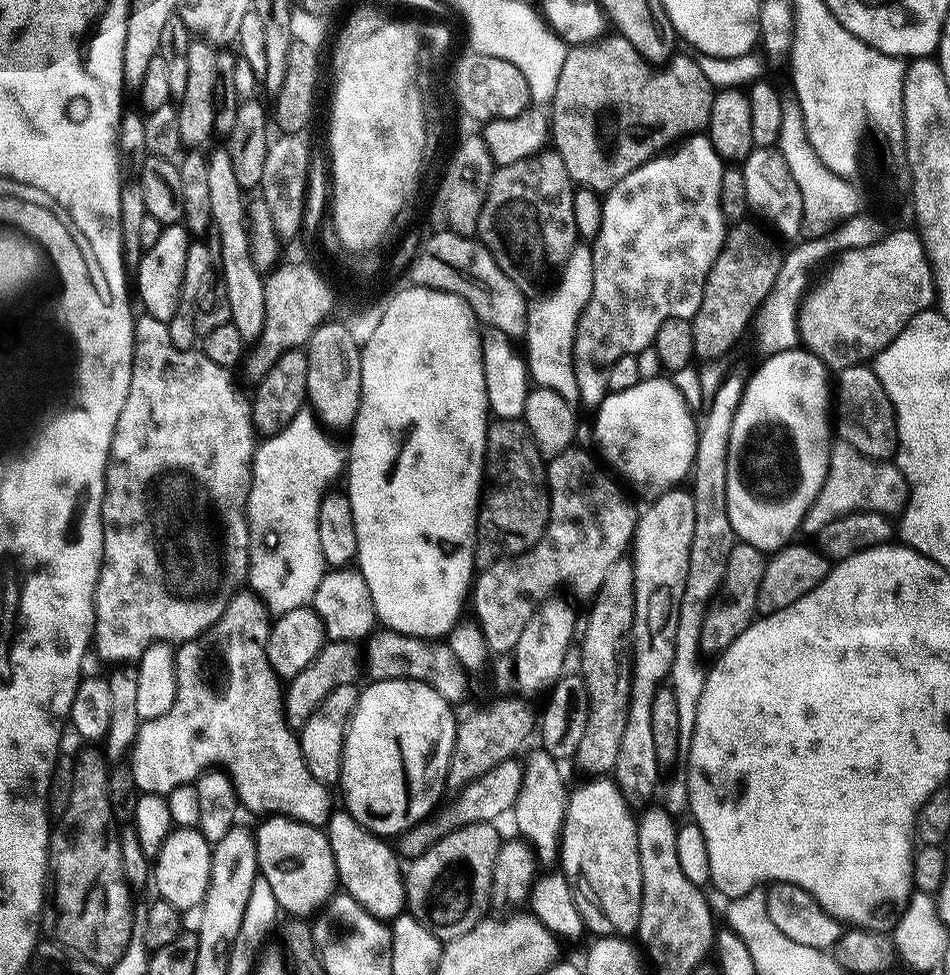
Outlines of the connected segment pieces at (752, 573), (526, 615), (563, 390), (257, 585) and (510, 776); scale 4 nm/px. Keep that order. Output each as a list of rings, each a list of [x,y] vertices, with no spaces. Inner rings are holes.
[[[736,542],[730,550],[728,565],[726,566],[724,580],[715,595],[702,622],[701,649],[705,653],[719,654],[752,625],[757,619],[756,603],[758,602],[758,586],[762,586],[762,574],[766,574],[768,560],[765,553],[759,552],[754,546],[743,542]]]
[[[573,446],[547,461],[548,525],[544,537],[530,550],[494,562],[494,566],[483,569],[475,577],[470,589],[470,612],[472,608],[476,615],[474,623],[484,635],[489,653],[511,653],[518,638],[522,638],[522,630],[526,630],[526,624],[536,613],[536,608],[553,594],[559,593],[556,592],[559,588],[569,588],[580,600],[587,601],[595,597],[606,578],[606,570],[610,570],[610,566],[614,566],[614,562],[618,562],[629,551],[636,535],[638,508],[628,501],[627,494],[596,465],[597,457],[593,456],[583,452],[579,446]]]
[[[578,246],[570,254],[554,287],[547,295],[540,298],[545,298],[545,300],[528,305],[526,359],[531,383],[541,388],[554,390],[554,394],[562,394],[562,398],[566,398],[566,402],[570,402],[574,406],[579,405],[581,401],[578,378],[574,374],[572,347],[576,341],[580,315],[584,313],[584,307],[590,302],[593,290],[594,262],[592,261],[591,247]]]
[[[301,410],[301,412],[292,419],[290,426],[286,426],[278,434],[261,439],[256,454],[252,458],[252,489],[248,495],[248,537],[250,538],[250,546],[248,547],[248,579],[246,584],[251,591],[256,593],[260,603],[264,605],[265,609],[267,609],[273,617],[282,616],[287,612],[298,610],[299,608],[309,607],[326,571],[326,565],[322,558],[322,546],[318,543],[320,505],[324,503],[326,497],[329,495],[330,489],[328,489],[328,487],[330,487],[339,476],[341,479],[342,473],[346,468],[345,453],[342,451],[342,448],[339,448],[339,446],[327,436],[327,434],[329,435],[325,425],[320,422],[314,411]]]
[[[513,758],[506,762],[498,762],[498,766],[494,766],[494,770],[482,774],[482,778],[478,778],[468,784],[467,787],[461,789],[455,795],[457,796],[456,802],[446,812],[441,814],[432,827],[423,829],[423,827],[417,826],[403,833],[402,840],[405,840],[408,844],[398,848],[399,855],[404,858],[421,856],[424,850],[418,846],[418,842],[422,842],[426,836],[435,839],[467,824],[496,822],[499,821],[499,816],[504,816],[507,812],[509,815],[516,807],[518,790],[522,790],[523,778],[524,766],[519,759]]]

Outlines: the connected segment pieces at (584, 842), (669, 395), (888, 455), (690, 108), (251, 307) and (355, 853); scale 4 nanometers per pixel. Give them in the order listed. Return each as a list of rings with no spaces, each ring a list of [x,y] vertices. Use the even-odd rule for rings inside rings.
[[[588,778],[585,784],[571,789],[564,831],[560,833],[559,867],[572,887],[572,897],[584,919],[587,931],[597,937],[631,937],[640,926],[642,906],[642,866],[638,862],[638,820],[633,809],[625,800],[620,787],[612,778]]]
[[[668,378],[641,380],[639,384],[630,386],[630,390],[609,392],[595,409],[596,444],[601,452],[599,455],[604,455],[630,483],[637,484],[640,488],[649,488],[652,494],[667,492],[687,481],[696,457],[697,421],[692,421],[692,412],[688,409],[683,394],[664,379]]]
[[[867,363],[839,369],[834,380],[834,432],[871,460],[893,459],[896,450],[896,411],[875,371]]]
[[[619,34],[610,36],[601,39],[598,43],[579,44],[569,47],[566,62],[562,62],[562,74],[558,77],[558,91],[554,94],[550,105],[550,140],[554,145],[554,150],[562,158],[562,162],[566,162],[566,170],[570,174],[573,185],[597,194],[606,194],[612,188],[616,188],[618,182],[622,182],[628,174],[638,170],[653,156],[663,153],[671,145],[668,143],[675,136],[681,135],[680,137],[683,137],[685,134],[696,134],[701,130],[707,129],[710,122],[710,110],[716,97],[714,85],[708,81],[706,74],[702,74],[699,63],[695,59],[691,60],[688,56],[676,54],[667,62],[657,66],[653,61],[647,60],[624,36]]]
[[[220,146],[207,153],[207,181],[210,185],[211,223],[220,239],[218,244],[218,268],[224,271],[224,292],[226,303],[230,306],[231,324],[238,326],[238,334],[246,342],[255,342],[264,330],[266,322],[266,298],[264,297],[265,277],[254,270],[250,262],[250,242],[248,241],[248,217],[246,215],[245,189],[238,186],[234,165],[230,163],[227,147]]]
[[[336,810],[329,815],[326,835],[332,847],[339,887],[374,918],[391,922],[401,915],[406,908],[404,872],[402,864],[400,868],[401,857],[388,845],[391,843],[362,827],[346,810]]]

